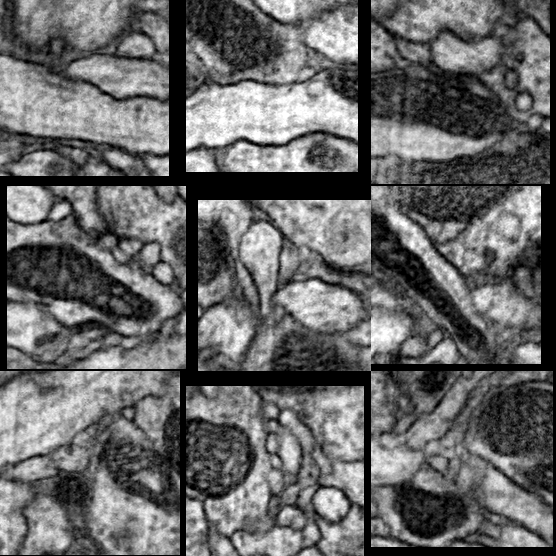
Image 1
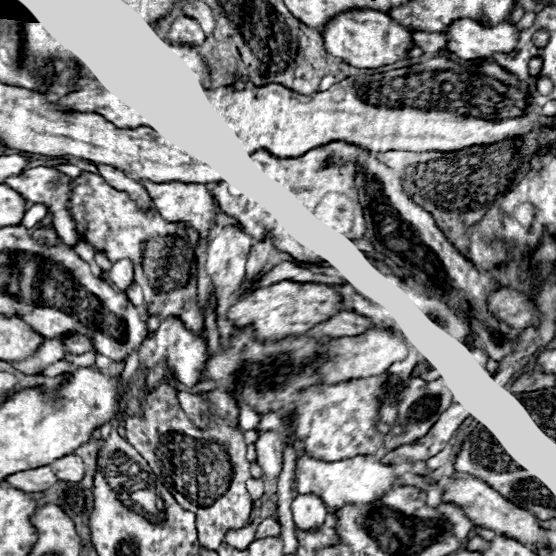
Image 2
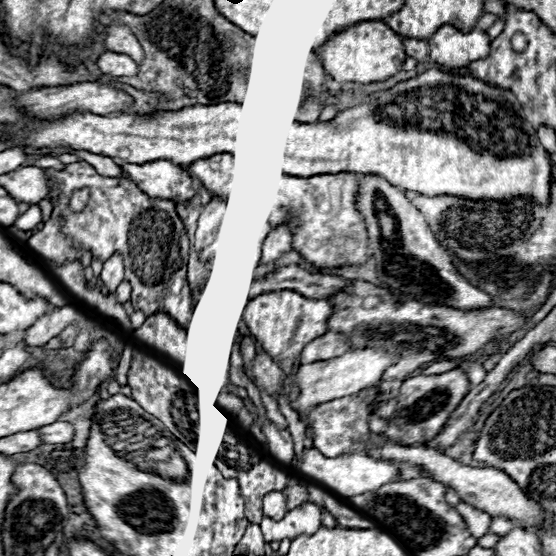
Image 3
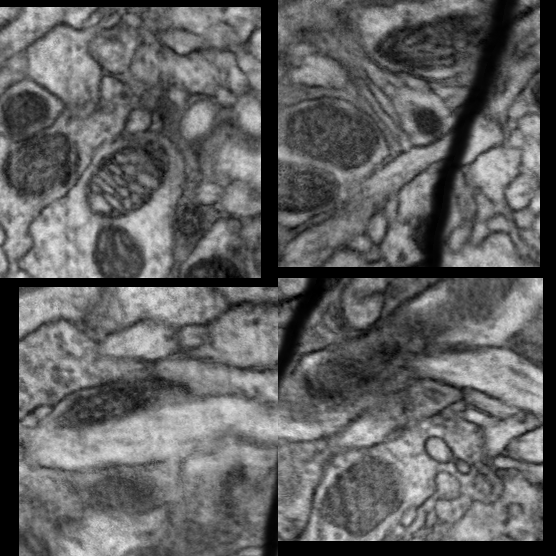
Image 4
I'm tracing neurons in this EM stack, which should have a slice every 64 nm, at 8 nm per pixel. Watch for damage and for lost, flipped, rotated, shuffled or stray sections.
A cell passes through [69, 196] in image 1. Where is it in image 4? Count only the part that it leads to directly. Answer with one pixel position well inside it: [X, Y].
[496, 436]

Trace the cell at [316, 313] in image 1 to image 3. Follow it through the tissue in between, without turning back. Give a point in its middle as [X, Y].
[284, 324]

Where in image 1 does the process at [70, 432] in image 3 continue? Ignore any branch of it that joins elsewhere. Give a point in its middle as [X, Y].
[73, 459]

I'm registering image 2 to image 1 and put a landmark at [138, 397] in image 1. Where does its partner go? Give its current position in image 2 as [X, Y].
[128, 417]

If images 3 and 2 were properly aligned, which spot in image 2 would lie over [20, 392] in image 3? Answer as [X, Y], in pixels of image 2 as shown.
[17, 421]

